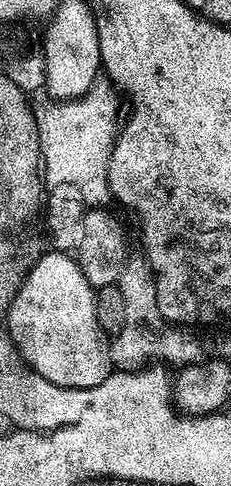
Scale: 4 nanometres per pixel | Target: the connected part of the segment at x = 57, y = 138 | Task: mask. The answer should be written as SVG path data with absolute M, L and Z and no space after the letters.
M95 82L85 95L77 99L48 101L42 107L33 107L43 148L44 182L62 187L72 186L85 201L96 197L97 187L106 186L109 158L113 152L113 142L119 134L118 92L108 82L105 83Z

